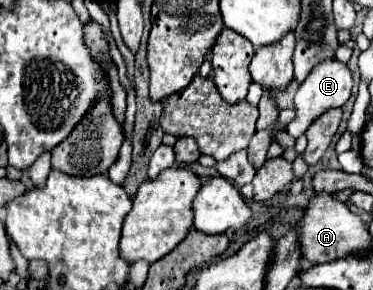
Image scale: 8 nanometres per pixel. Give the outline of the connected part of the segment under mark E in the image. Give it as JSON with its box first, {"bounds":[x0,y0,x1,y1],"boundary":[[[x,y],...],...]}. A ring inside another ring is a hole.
{"bounds":[286,59,352,139],"boundary":[[[334,59],[334,61],[322,61],[320,65],[316,65],[316,69],[312,69],[312,73],[300,85],[300,89],[298,89],[298,93],[294,97],[296,119],[286,127],[286,131],[294,139],[298,139],[308,129],[308,125],[316,117],[320,117],[324,111],[328,111],[330,107],[342,107],[350,99],[350,89],[352,89],[352,73],[350,73],[348,65],[340,63],[338,59]]]}

